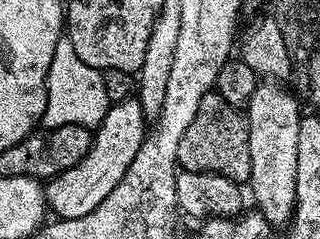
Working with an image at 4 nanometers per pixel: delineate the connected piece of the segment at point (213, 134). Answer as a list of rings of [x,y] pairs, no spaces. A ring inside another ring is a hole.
[[[216,92],[203,96],[199,104],[199,112],[195,112],[195,120],[191,120],[191,128],[187,128],[187,132],[183,132],[183,140],[179,140],[177,164],[182,170],[215,172],[227,176],[227,180],[232,182],[248,183],[251,176],[251,148],[249,147],[249,123],[246,115],[238,107],[227,104],[227,100],[223,100],[223,96],[219,96]]]

